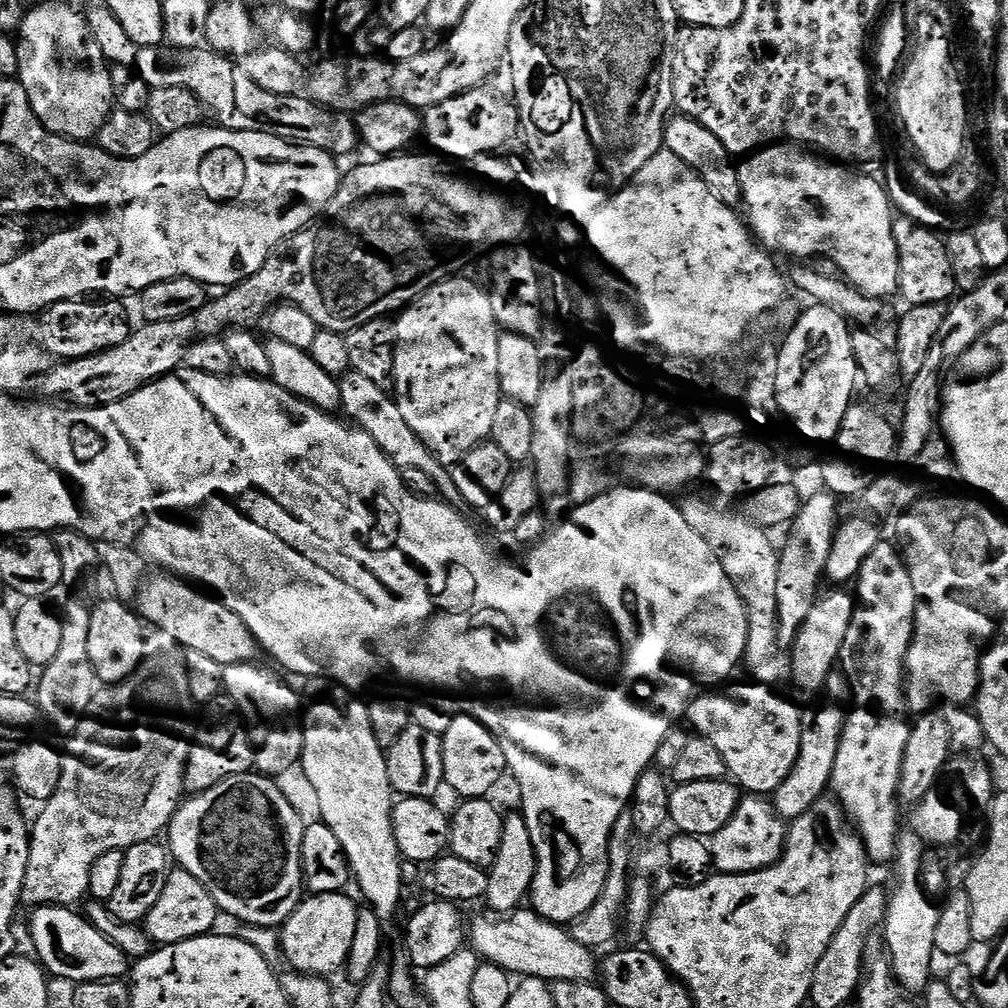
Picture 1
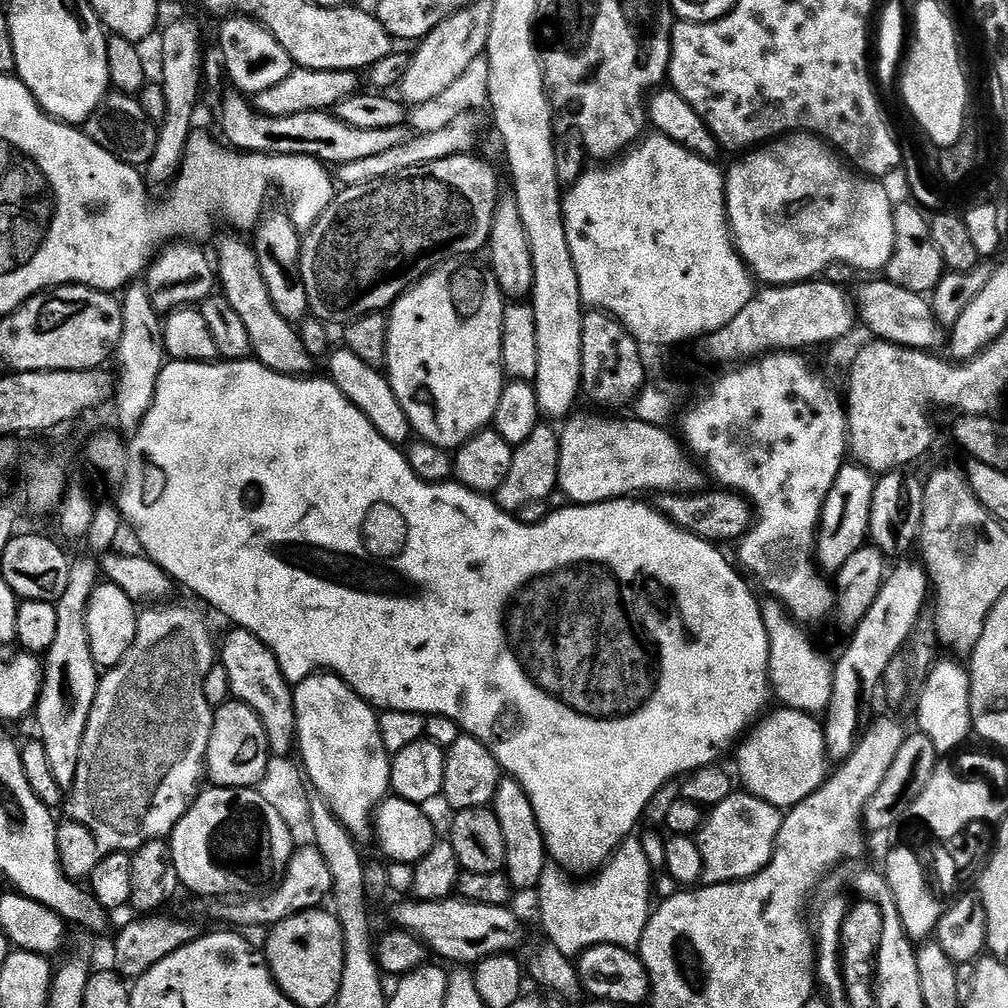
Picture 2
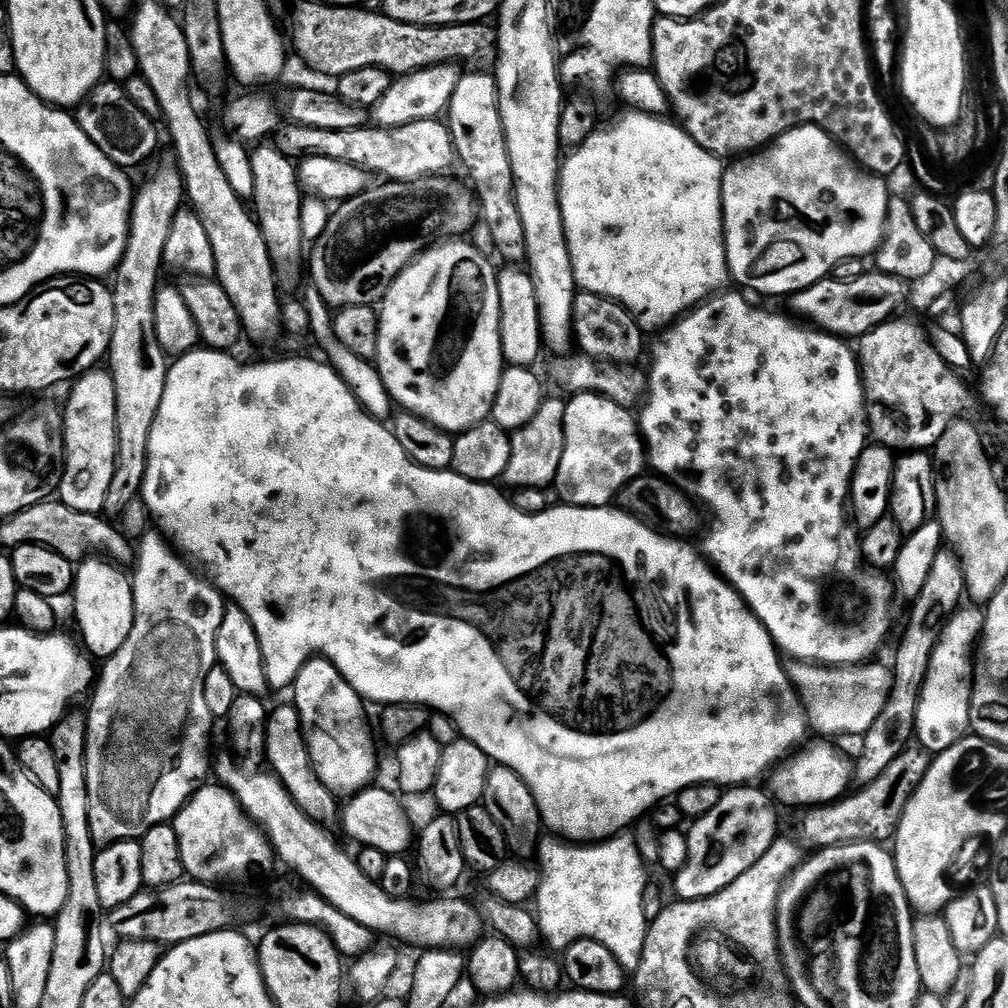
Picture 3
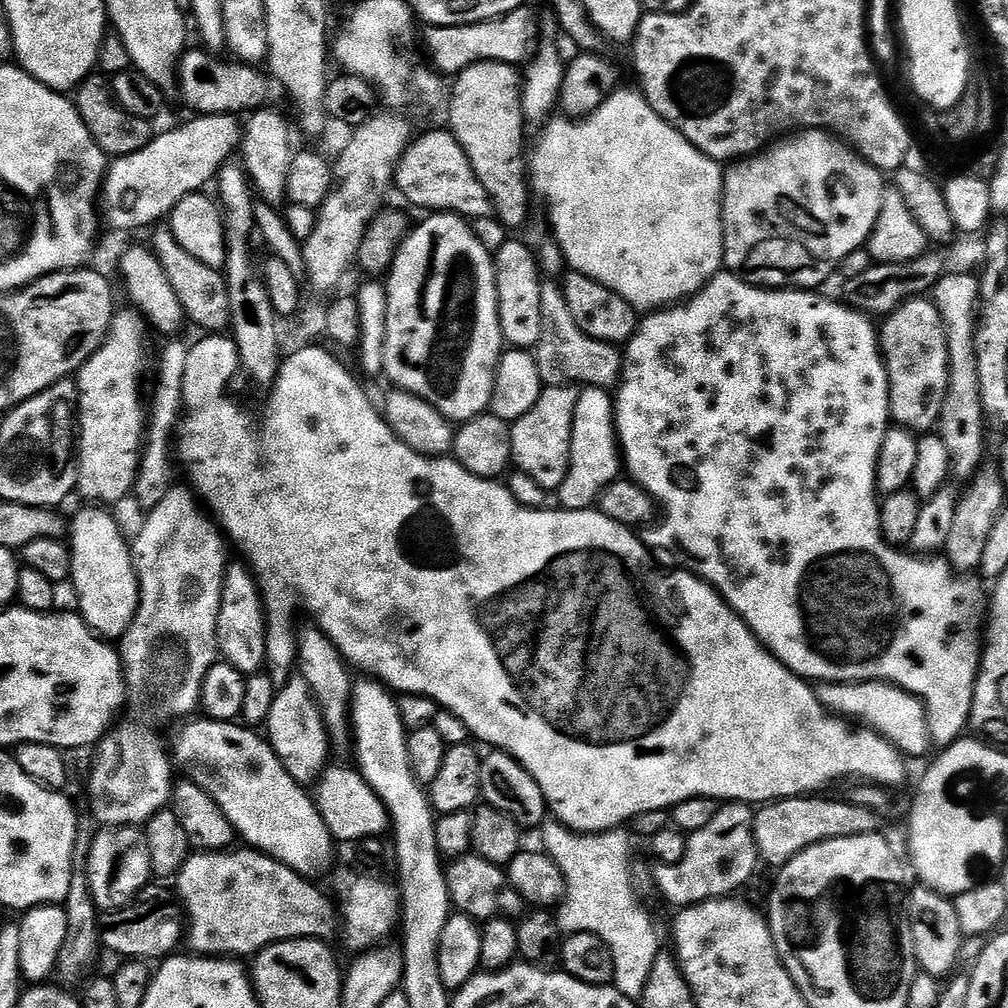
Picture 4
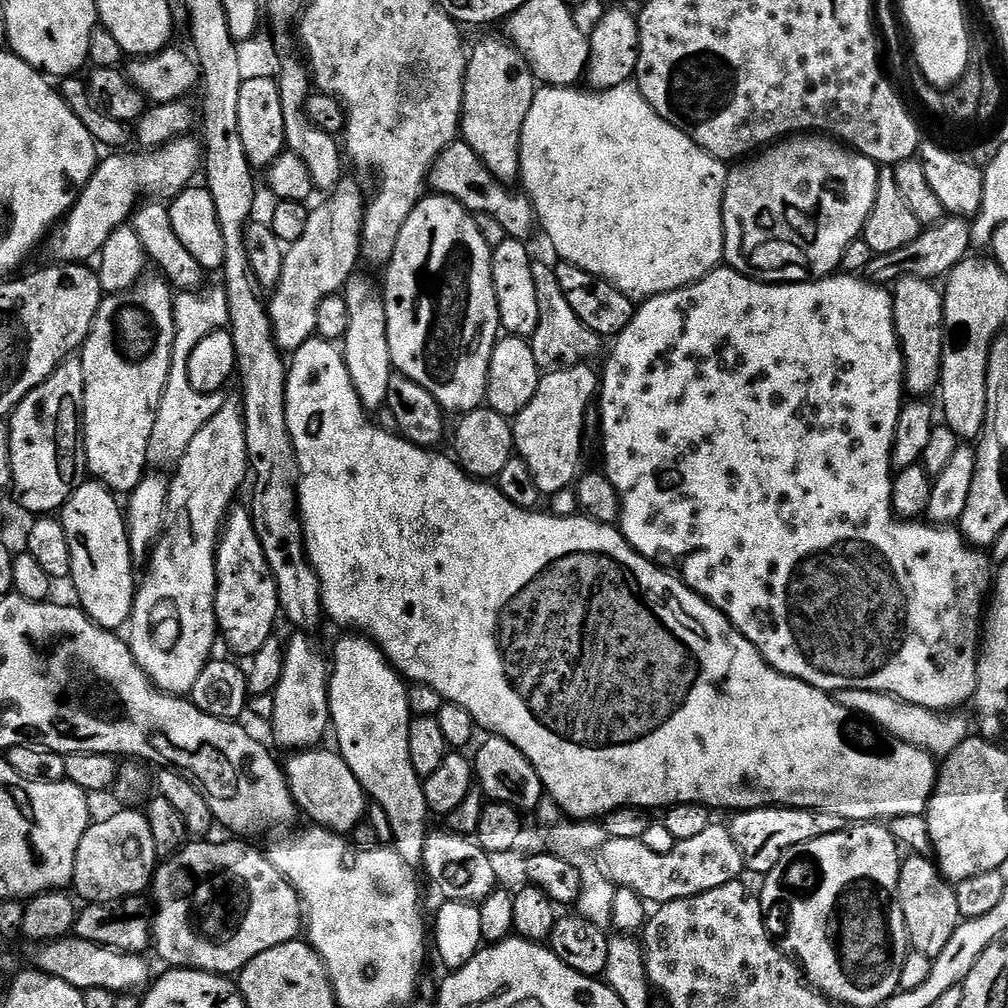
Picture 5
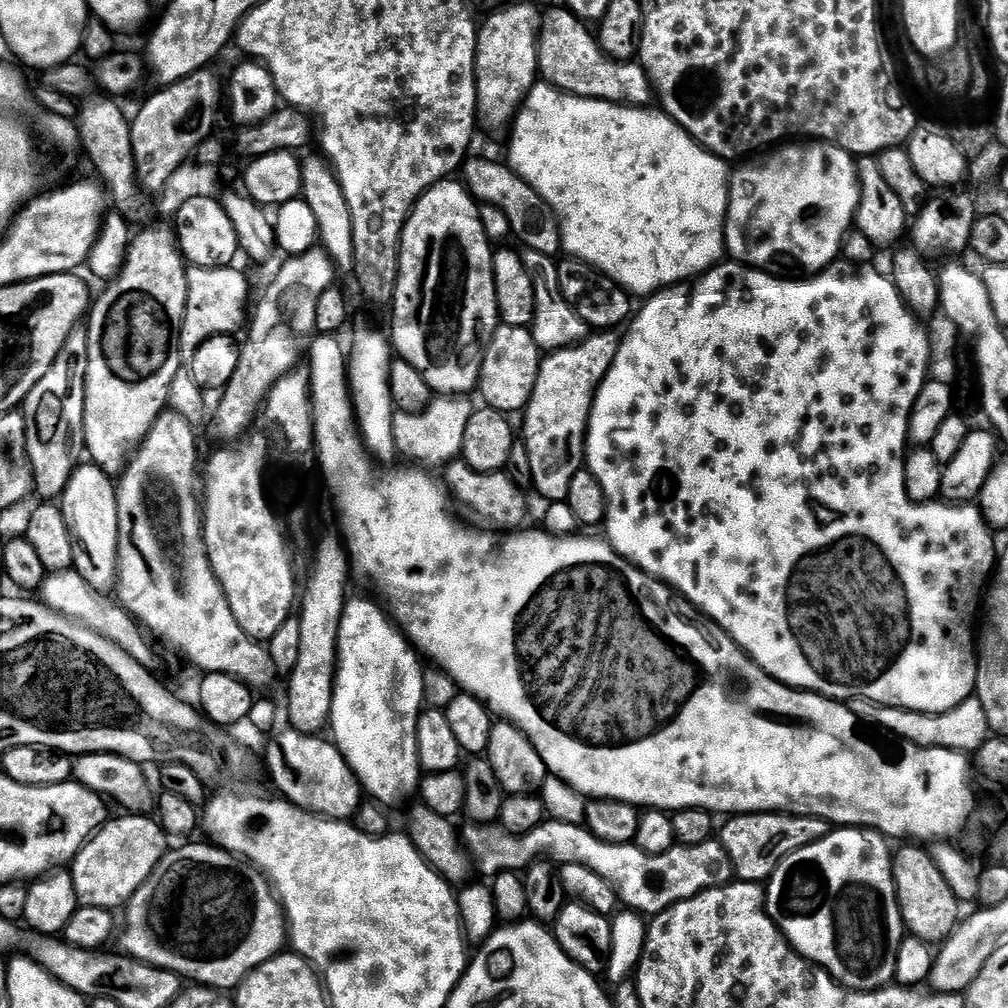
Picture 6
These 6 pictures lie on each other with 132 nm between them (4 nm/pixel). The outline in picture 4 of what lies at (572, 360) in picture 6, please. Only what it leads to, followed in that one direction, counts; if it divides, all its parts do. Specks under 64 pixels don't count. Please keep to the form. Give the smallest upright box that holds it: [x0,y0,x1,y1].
[511,386,581,490]

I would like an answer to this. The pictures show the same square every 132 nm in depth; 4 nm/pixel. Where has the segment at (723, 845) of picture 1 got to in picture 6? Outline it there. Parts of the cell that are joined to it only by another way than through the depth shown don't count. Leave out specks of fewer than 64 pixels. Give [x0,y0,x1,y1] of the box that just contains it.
[460,818,733,918]

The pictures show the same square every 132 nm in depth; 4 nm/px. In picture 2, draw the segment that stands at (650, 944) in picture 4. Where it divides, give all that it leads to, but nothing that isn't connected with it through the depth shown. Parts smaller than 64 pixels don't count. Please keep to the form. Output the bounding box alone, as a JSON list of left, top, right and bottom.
[538,834,654,949]

